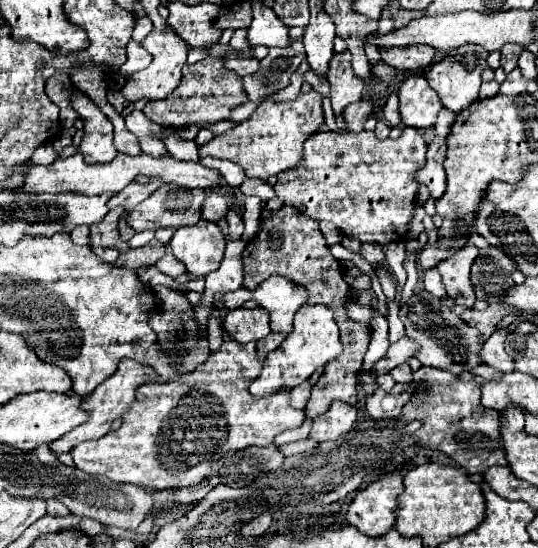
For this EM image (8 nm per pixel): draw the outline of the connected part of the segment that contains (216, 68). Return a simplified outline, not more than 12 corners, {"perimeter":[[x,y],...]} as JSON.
{"perimeter":[[218,57],[184,65],[144,113],[166,129],[208,127],[248,101]]}

